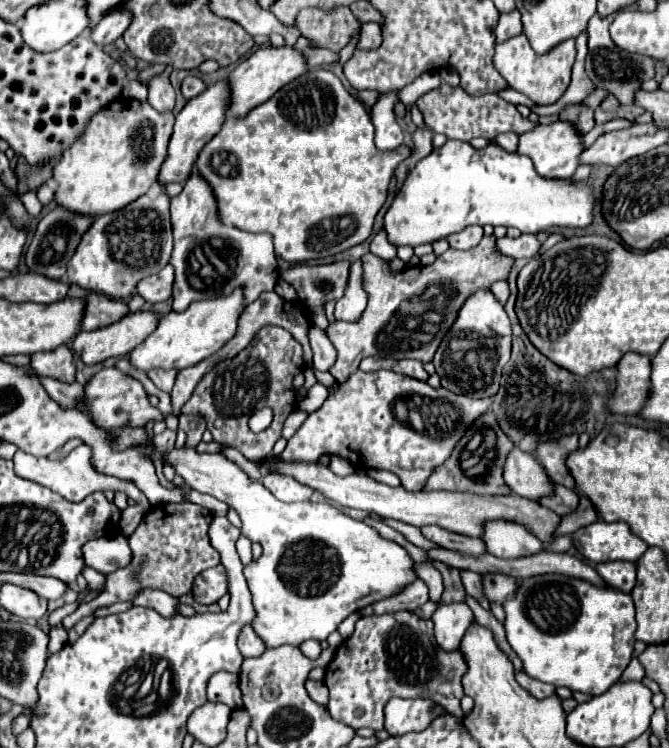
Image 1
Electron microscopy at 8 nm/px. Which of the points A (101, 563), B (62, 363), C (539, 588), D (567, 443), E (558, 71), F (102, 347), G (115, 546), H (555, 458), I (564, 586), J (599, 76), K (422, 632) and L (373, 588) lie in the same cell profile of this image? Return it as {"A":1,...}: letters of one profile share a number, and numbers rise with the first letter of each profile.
{"A":1,"B":2,"C":3,"D":4,"E":5,"F":6,"G":1,"H":4,"I":3,"J":7,"K":8,"L":9}

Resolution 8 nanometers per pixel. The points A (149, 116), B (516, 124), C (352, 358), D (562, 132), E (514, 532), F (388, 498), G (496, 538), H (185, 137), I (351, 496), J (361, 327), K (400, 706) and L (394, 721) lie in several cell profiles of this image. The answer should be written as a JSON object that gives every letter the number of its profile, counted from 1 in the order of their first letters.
{"A":1,"B":2,"C":3,"D":4,"E":5,"F":6,"G":5,"H":7,"I":6,"J":3,"K":8,"L":8}

